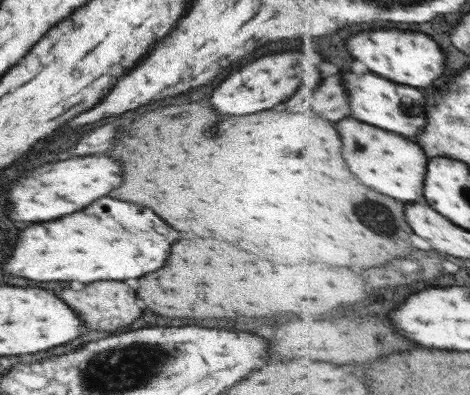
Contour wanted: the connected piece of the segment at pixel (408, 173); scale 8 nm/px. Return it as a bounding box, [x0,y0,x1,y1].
[337,119,429,201]

